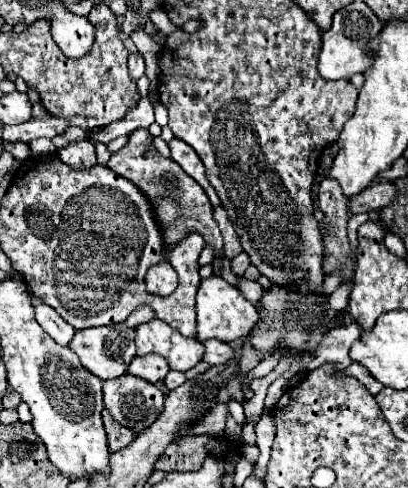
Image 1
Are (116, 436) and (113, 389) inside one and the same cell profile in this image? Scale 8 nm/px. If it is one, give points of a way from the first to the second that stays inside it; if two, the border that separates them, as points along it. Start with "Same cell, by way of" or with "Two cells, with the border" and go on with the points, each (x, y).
Two cells, with the border (104, 409), (107, 409), (111, 413), (111, 416), (117, 422), (119, 422), (121, 426), (127, 427), (129, 430), (132, 430), (136, 435)

